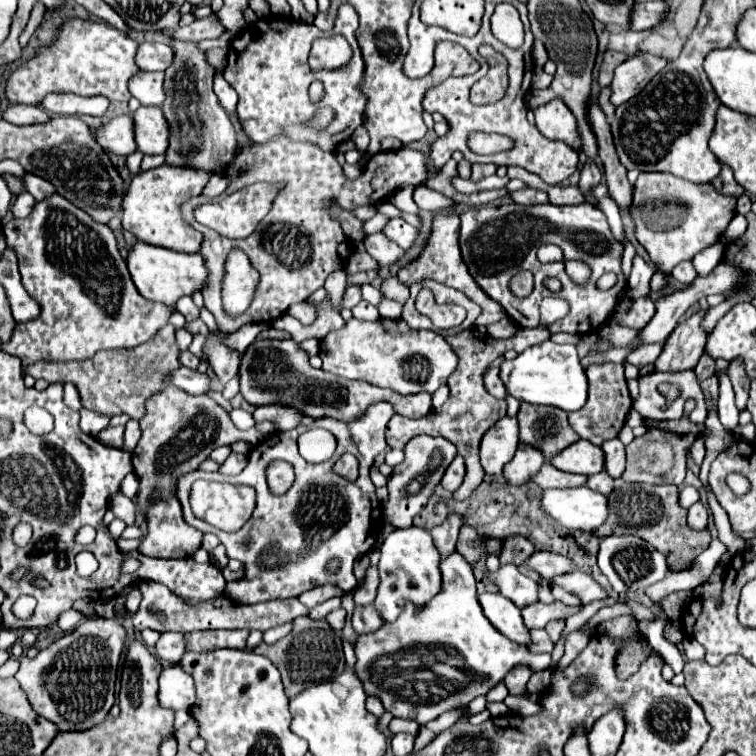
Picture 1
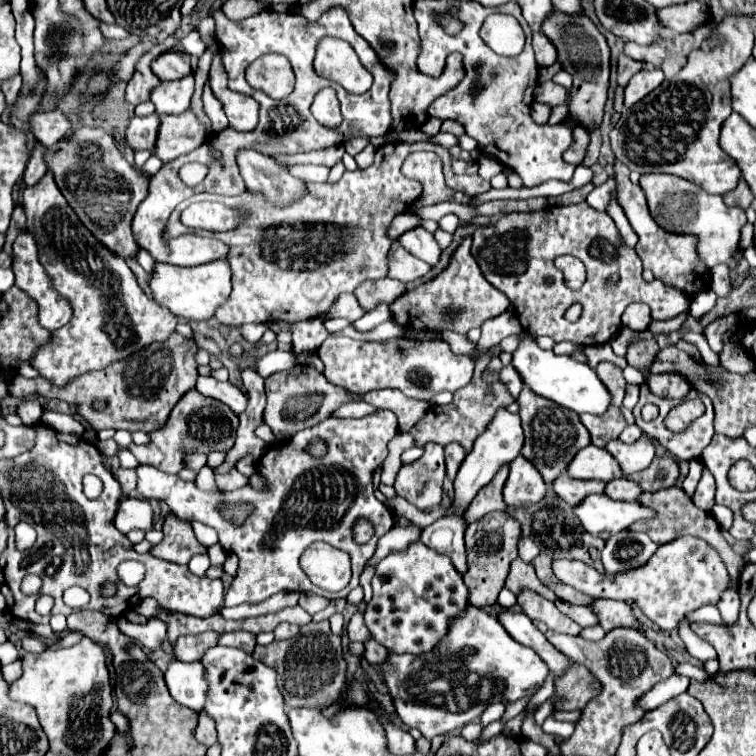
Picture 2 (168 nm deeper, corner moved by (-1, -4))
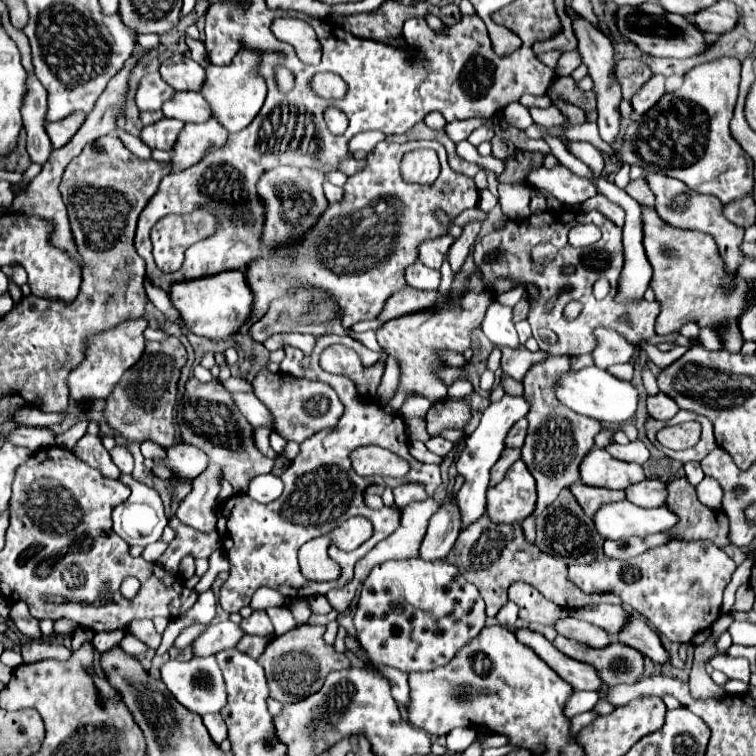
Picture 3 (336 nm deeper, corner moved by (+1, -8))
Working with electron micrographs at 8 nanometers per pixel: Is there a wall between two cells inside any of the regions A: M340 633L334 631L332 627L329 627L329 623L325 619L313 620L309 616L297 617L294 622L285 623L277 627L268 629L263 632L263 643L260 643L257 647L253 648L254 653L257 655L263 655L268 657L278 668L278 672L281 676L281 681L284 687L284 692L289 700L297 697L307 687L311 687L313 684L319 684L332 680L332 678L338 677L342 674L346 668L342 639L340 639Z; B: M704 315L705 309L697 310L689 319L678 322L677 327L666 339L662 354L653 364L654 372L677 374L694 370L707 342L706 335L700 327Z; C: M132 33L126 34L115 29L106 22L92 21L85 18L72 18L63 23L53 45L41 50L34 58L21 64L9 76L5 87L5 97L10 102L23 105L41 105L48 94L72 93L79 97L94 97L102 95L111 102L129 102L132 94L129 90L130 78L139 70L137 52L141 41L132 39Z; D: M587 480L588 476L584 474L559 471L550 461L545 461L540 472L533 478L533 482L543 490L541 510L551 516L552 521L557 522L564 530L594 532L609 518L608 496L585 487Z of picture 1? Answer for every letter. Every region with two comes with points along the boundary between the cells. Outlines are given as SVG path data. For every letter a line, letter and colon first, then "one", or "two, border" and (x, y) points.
A: two, border (293, 622), (292, 629), (284, 636), (271, 643), (263, 642)
B: one
C: one
D: two, border (584, 486), (548, 488), (543, 490)

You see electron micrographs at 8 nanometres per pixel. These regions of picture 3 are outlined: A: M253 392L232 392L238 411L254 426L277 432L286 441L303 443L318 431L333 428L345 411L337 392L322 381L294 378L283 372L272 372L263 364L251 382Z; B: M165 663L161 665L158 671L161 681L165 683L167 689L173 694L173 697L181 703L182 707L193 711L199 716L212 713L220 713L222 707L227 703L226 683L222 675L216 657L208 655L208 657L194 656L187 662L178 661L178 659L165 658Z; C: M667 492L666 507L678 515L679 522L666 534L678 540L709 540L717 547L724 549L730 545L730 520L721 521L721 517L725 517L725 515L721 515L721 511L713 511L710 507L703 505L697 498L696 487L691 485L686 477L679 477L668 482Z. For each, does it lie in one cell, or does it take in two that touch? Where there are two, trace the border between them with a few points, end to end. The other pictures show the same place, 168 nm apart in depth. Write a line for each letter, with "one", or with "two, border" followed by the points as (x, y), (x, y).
A: two, border (253, 392), (272, 415), (274, 431)
B: one
C: one

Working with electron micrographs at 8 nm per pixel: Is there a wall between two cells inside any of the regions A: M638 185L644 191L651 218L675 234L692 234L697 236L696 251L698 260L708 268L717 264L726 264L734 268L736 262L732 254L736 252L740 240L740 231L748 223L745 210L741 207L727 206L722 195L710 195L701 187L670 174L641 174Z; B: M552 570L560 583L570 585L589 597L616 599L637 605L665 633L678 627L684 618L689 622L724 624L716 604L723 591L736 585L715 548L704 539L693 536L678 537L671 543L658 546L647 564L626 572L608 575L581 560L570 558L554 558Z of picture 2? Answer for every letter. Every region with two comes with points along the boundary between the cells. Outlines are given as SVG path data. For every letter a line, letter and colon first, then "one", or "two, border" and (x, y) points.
A: one
B: two, border (715, 604), (702, 604), (689, 612), (686, 617)

